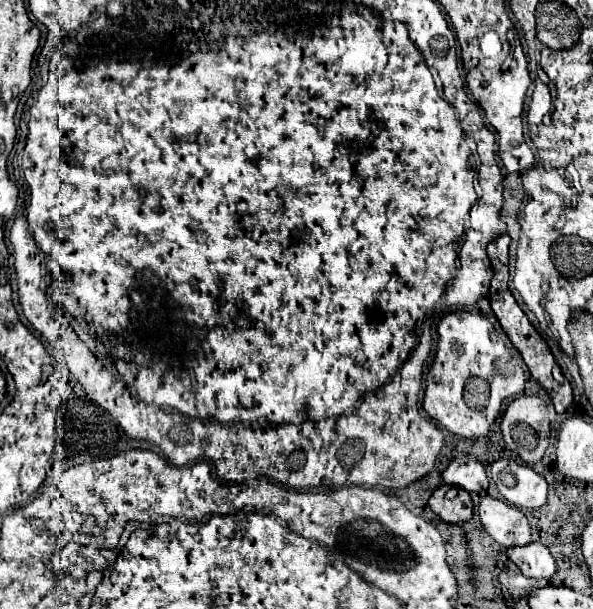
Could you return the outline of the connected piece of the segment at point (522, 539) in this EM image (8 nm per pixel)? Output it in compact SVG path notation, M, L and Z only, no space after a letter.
M484 495L478 505L478 517L488 535L502 547L528 545L532 541L528 519L514 505Z

